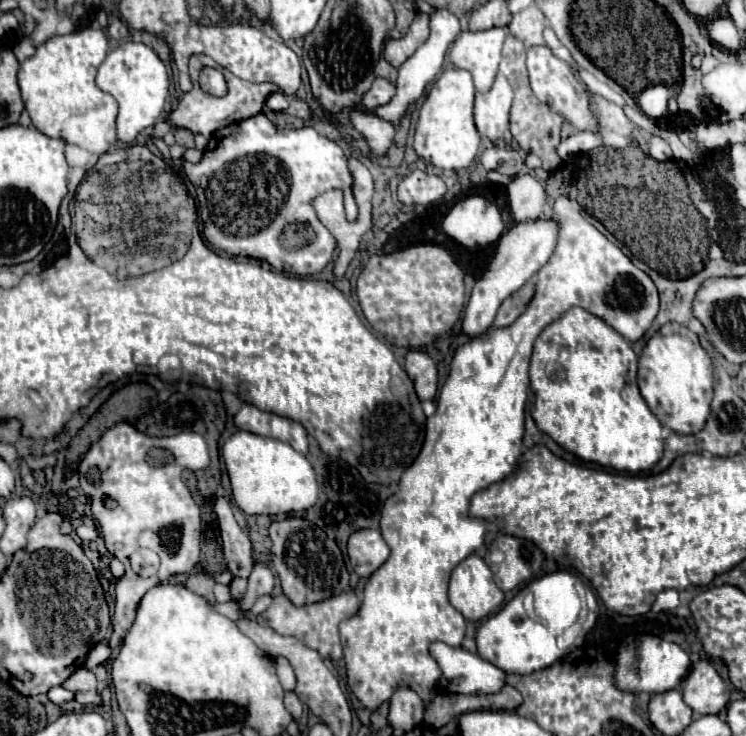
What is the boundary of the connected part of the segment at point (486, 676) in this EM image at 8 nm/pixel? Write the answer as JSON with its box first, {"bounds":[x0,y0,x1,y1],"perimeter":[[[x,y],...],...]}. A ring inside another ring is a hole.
{"bounds":[431,643,505,693],"perimeter":[[[433,643],[431,653],[441,665],[443,675],[435,687],[437,692],[465,693],[497,693],[505,685],[505,673],[491,665],[489,661],[473,655],[469,651],[453,649],[445,643]]]}

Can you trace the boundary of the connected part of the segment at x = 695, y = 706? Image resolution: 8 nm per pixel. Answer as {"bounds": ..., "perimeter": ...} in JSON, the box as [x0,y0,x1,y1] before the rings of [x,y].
{"bounds":[681,661,729,715],"perimeter":[[[697,661],[681,681],[683,701],[697,715],[717,715],[727,707],[729,691],[709,661]]]}

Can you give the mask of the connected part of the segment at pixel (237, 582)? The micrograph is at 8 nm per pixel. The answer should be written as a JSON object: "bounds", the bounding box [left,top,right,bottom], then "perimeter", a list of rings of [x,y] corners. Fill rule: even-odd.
{"bounds":[229,577,247,601],"perimeter":[[[235,577],[235,579],[231,581],[229,589],[231,589],[231,595],[233,595],[233,599],[241,601],[241,599],[245,597],[245,589],[247,589],[247,579],[241,579],[241,577]]]}

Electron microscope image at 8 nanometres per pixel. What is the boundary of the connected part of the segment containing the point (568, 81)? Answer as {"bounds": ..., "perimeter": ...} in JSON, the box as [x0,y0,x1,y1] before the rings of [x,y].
{"bounds":[527,45,599,133],"perimeter":[[[537,45],[527,51],[527,71],[529,71],[529,79],[533,83],[533,91],[541,99],[545,99],[557,115],[561,115],[565,121],[569,121],[579,131],[599,133],[599,123],[589,109],[589,93],[585,89],[585,85],[575,77],[575,73],[569,69],[569,65],[565,61],[557,59],[549,51],[549,47]]]}

